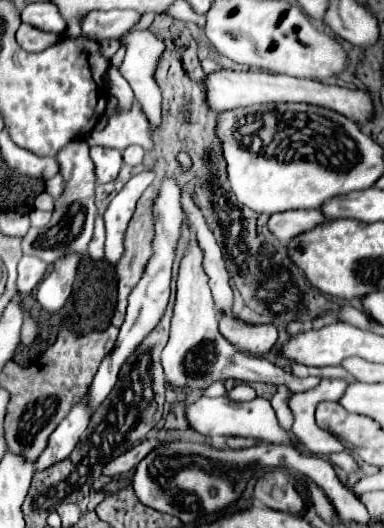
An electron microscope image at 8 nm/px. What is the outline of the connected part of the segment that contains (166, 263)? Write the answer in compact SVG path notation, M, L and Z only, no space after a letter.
M160 178L156 182L158 196L154 198L154 240L152 240L152 256L146 264L146 272L140 278L140 282L134 286L134 290L128 296L128 310L126 310L126 320L120 326L120 334L116 340L116 346L106 354L106 358L100 364L98 374L94 376L94 382L90 386L90 396L92 396L92 410L100 406L100 402L110 394L118 380L118 372L130 352L134 352L140 342L146 338L146 334L152 332L152 328L158 324L162 318L168 296L170 296L170 278L172 278L172 260L174 260L174 248L176 240L180 236L180 224L182 224L182 206L180 206L180 186L176 184L174 178Z

